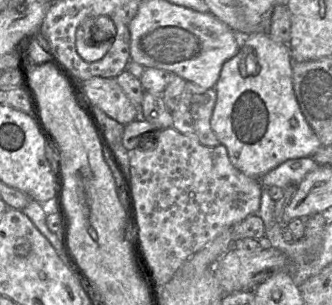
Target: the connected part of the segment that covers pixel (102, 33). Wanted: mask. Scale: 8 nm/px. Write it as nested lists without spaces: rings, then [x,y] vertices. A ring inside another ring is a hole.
[[[88,16],[76,31],[78,54],[87,62],[100,60],[110,49],[116,29],[116,25],[108,16]]]

